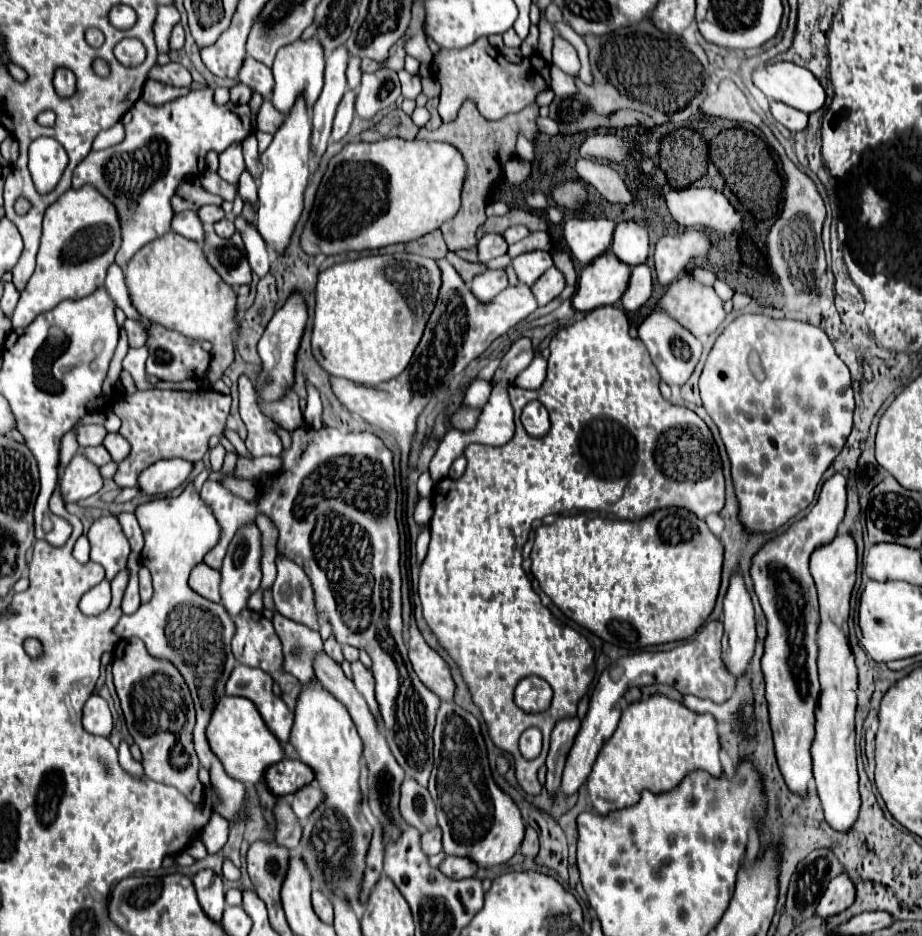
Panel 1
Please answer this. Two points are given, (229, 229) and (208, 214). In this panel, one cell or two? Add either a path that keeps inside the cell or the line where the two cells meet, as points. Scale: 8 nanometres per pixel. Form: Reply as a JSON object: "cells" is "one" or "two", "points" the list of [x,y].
{"cells":"two","points":[[213,229],[214,224],[226,216]]}

